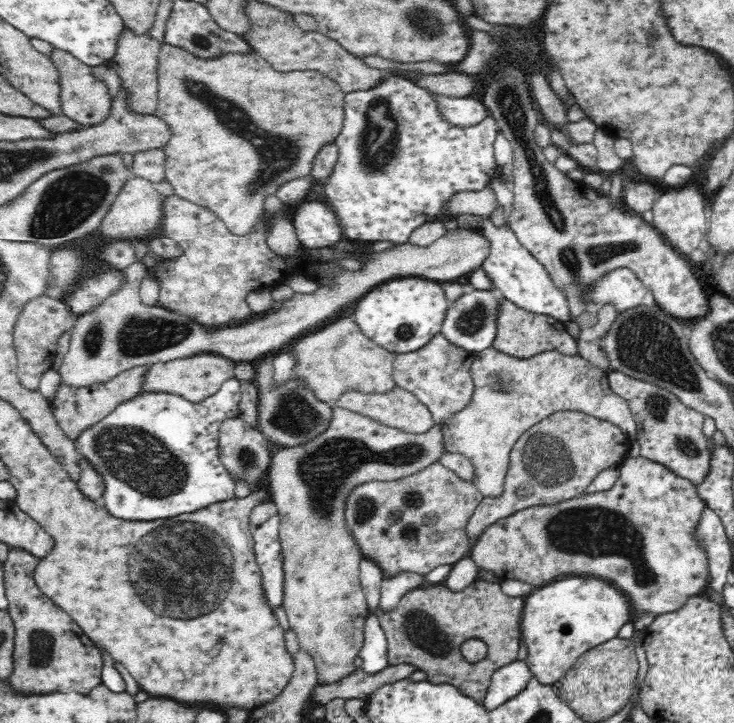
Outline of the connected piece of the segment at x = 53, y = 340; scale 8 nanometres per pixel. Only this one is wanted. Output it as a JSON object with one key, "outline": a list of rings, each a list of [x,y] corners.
{"outline":[[[40,296],[32,302],[28,302],[28,306],[24,306],[16,328],[14,328],[14,346],[16,346],[16,354],[18,354],[18,378],[20,384],[24,384],[28,390],[38,390],[38,384],[42,380],[42,374],[52,370],[50,366],[54,366],[54,354],[56,354],[56,344],[60,340],[62,334],[70,332],[76,326],[78,316],[72,314],[72,310],[68,308],[66,302],[54,300],[50,296]]]}

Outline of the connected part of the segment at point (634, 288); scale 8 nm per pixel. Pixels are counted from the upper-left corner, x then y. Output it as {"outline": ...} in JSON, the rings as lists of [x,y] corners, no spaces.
{"outline":[[[618,268],[614,272],[608,272],[586,296],[588,304],[594,304],[596,308],[608,304],[608,300],[618,306],[618,312],[632,310],[634,304],[642,302],[646,292],[650,288],[634,274],[630,268]]]}

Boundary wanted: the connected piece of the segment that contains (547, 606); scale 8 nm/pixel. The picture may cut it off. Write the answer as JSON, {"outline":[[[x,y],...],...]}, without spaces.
{"outline":[[[564,576],[534,588],[524,598],[522,638],[528,644],[526,664],[542,686],[560,682],[588,650],[618,638],[620,628],[636,616],[628,596],[612,582],[596,576]]]}

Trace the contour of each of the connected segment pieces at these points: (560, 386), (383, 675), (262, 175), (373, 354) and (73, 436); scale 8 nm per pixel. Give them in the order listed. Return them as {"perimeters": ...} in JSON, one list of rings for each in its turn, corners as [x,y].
{"perimeters":[[[[496,348],[476,352],[470,364],[474,382],[472,398],[464,410],[452,414],[444,422],[446,452],[458,452],[474,466],[474,484],[484,496],[500,496],[510,450],[520,436],[540,424],[544,418],[558,412],[582,412],[594,418],[612,422],[630,440],[638,438],[636,418],[624,398],[620,398],[608,382],[608,372],[588,362],[580,354],[560,354],[558,350],[544,350],[532,358],[516,358]]],[[[400,664],[400,666],[388,666],[382,672],[376,674],[366,674],[364,670],[354,670],[352,674],[340,678],[340,682],[332,682],[326,686],[316,686],[314,700],[316,704],[326,706],[334,698],[342,700],[368,700],[376,690],[380,690],[384,684],[396,684],[400,680],[406,680],[412,672],[416,672],[412,666]]],[[[162,44],[160,48],[160,56],[158,56],[158,110],[156,116],[164,122],[168,122],[170,130],[172,130],[172,138],[170,142],[164,146],[166,152],[166,180],[172,184],[174,188],[174,196],[192,202],[208,212],[212,212],[222,224],[228,226],[228,230],[242,238],[248,236],[250,232],[256,232],[258,224],[272,220],[270,212],[266,210],[266,202],[272,196],[278,196],[280,188],[286,186],[292,180],[300,180],[300,178],[310,178],[312,176],[312,162],[316,160],[316,156],[320,154],[320,150],[328,144],[334,144],[342,132],[344,126],[344,102],[346,102],[346,94],[342,92],[342,88],[338,86],[336,80],[332,80],[330,76],[318,72],[318,70],[296,70],[296,72],[280,72],[276,70],[270,62],[266,62],[258,52],[250,50],[246,54],[238,54],[238,52],[228,52],[228,54],[220,54],[220,56],[212,56],[212,58],[200,58],[194,56],[192,52],[178,48],[178,46],[170,46],[170,44]]],[[[352,318],[336,320],[314,334],[302,334],[302,338],[298,338],[288,352],[296,360],[294,376],[290,378],[296,378],[314,394],[316,400],[326,404],[336,404],[336,400],[340,400],[340,396],[348,390],[358,390],[362,394],[388,394],[398,388],[394,378],[396,354],[366,338]]],[[[148,366],[126,370],[124,374],[112,378],[108,382],[94,384],[94,386],[74,388],[74,386],[68,386],[68,384],[58,384],[56,394],[54,394],[52,402],[50,402],[50,408],[52,408],[52,414],[54,414],[56,422],[58,422],[58,426],[62,428],[62,432],[76,444],[78,436],[82,436],[84,430],[96,426],[100,420],[104,420],[108,414],[112,414],[112,410],[116,410],[116,406],[120,406],[122,402],[128,402],[128,400],[136,398],[138,390],[142,388],[146,370],[148,370]]]]}

